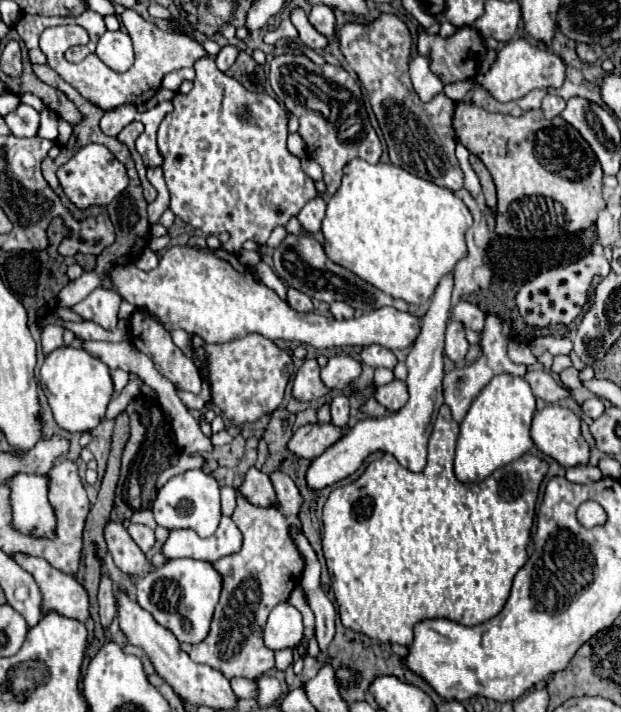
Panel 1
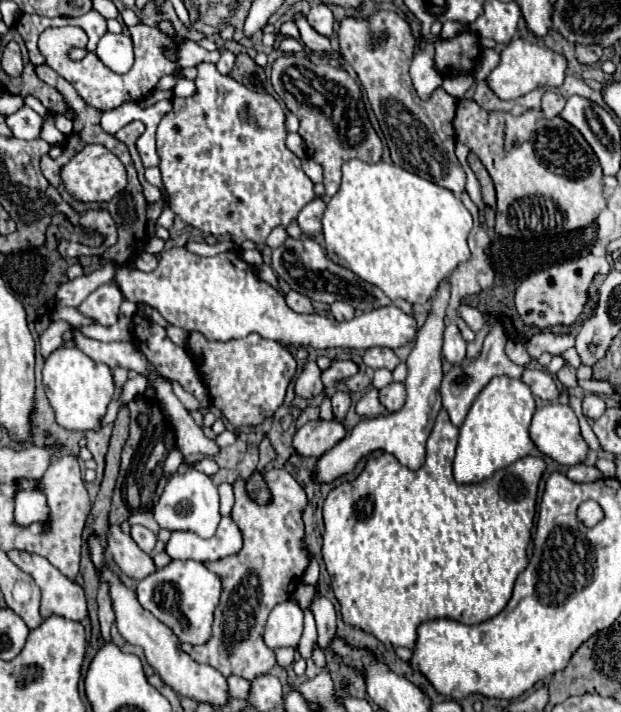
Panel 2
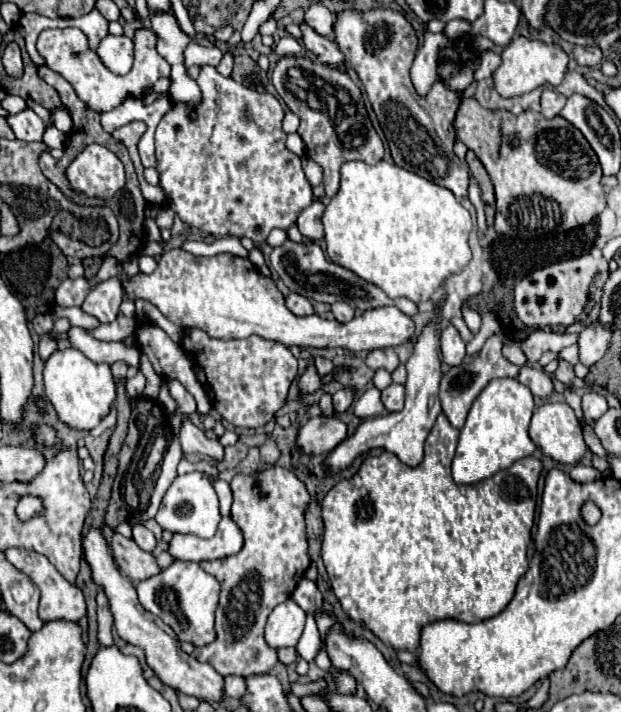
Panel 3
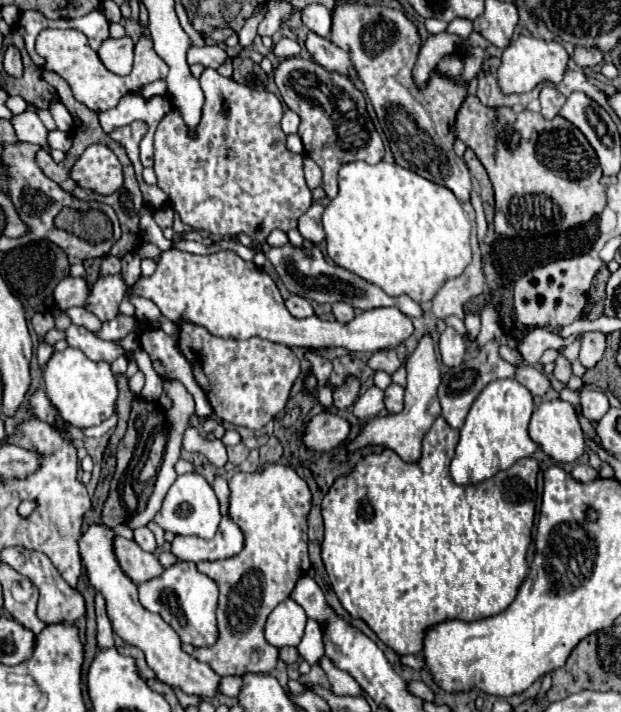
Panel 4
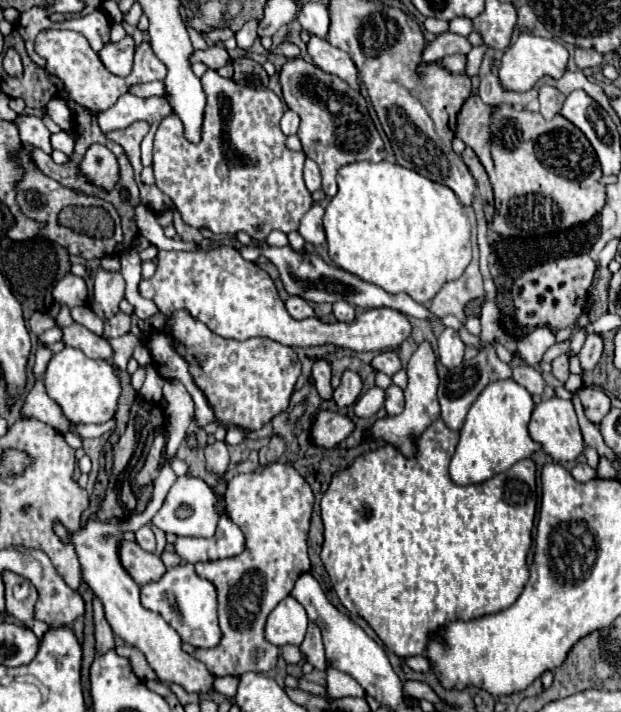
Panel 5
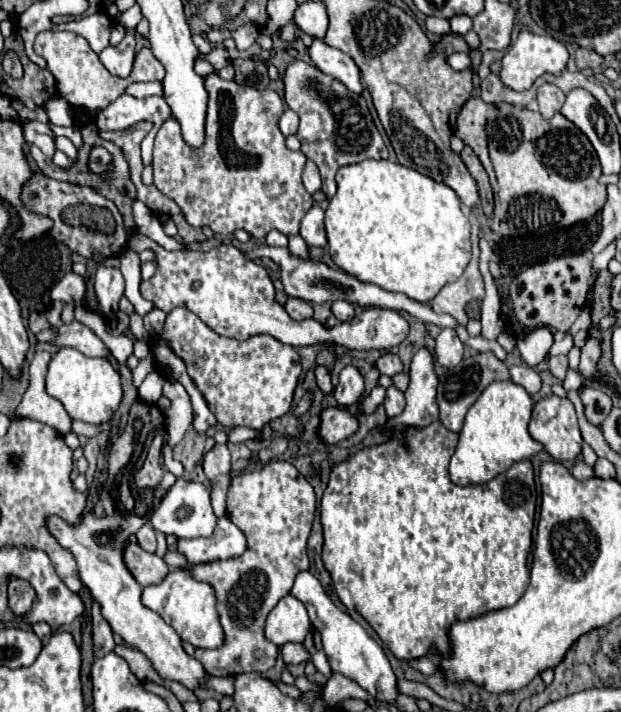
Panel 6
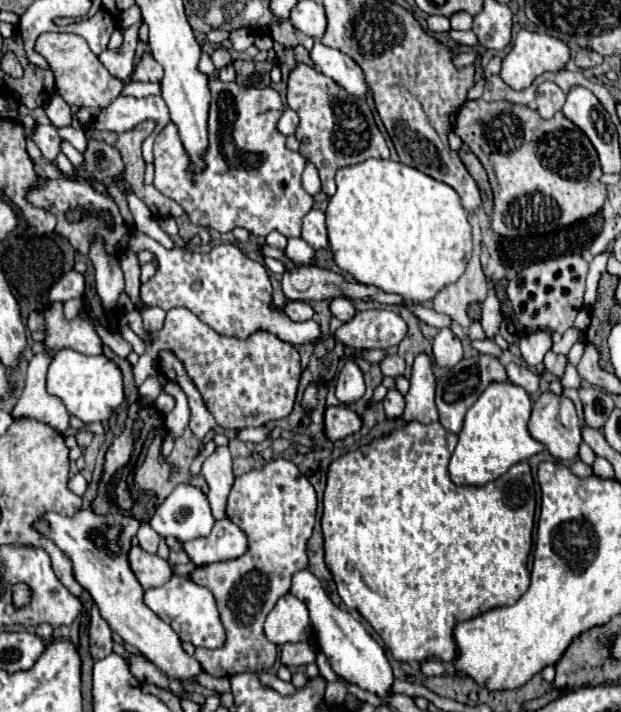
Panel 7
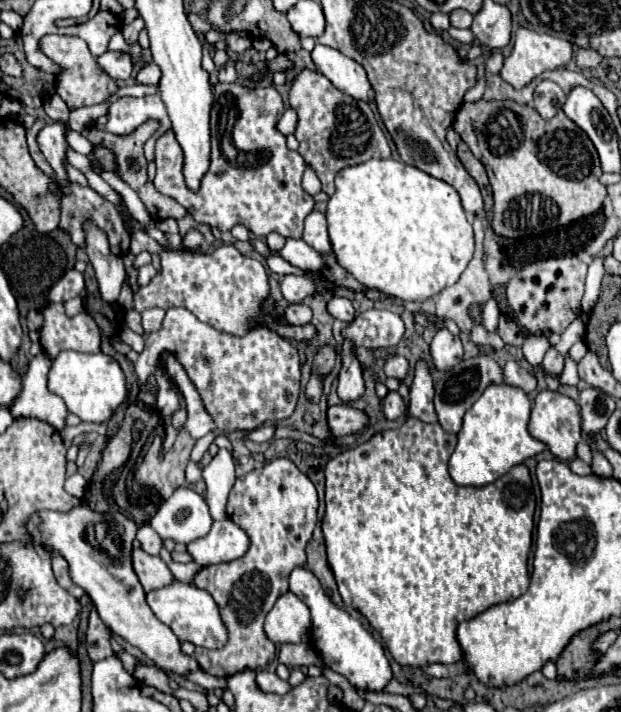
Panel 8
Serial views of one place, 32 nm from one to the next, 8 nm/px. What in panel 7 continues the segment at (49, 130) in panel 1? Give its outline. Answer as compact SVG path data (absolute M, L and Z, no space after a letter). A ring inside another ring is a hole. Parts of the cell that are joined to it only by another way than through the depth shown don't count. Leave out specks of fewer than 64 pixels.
M64 140L64 142L62 142L62 150L64 150L64 154L68 156L68 160L72 162L74 168L82 168L82 164L84 164L84 156L82 156L78 150L74 150L70 142Z

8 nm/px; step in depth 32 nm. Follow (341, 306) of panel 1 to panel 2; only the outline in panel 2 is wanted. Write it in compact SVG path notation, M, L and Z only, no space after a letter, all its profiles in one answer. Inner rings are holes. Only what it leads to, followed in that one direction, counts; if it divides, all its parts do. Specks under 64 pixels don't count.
M336 302L336 304L332 304L332 314L334 314L334 318L338 320L338 322L342 322L342 320L352 320L354 318L354 308L350 306L350 304L344 304L344 302Z

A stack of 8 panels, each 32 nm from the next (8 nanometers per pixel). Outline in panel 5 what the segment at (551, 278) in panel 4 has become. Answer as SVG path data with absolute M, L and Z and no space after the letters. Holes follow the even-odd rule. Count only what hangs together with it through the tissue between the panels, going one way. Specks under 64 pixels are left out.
M588 254L550 259L542 263L542 266L526 270L512 284L512 302L516 320L528 328L550 326L554 330L562 330L572 326L584 310L592 276L596 270L598 266Z

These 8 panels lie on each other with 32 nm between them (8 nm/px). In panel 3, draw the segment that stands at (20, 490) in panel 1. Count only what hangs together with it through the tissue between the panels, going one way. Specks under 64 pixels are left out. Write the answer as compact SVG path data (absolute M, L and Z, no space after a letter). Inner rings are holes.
M24 496L24 498L20 498L20 502L18 502L16 514L18 514L20 520L30 520L30 518L36 516L40 510L42 510L40 498L36 498L36 496Z

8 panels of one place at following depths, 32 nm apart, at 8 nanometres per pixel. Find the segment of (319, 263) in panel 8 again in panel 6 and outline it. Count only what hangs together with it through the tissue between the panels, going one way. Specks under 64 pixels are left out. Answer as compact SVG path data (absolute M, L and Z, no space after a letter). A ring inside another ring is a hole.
M290 236L288 240L290 240L290 242L288 242L288 252L292 252L292 256L304 258L304 260L310 256L310 248L308 248L308 244L304 242L302 236Z

